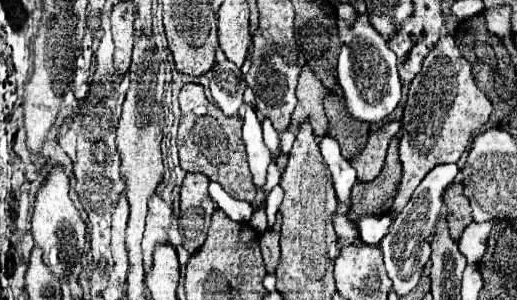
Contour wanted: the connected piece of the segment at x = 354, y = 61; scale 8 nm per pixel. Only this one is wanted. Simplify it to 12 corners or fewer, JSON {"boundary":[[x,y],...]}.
{"boundary":[[367,16],[337,22],[347,112],[383,122],[401,100],[395,54]]}

